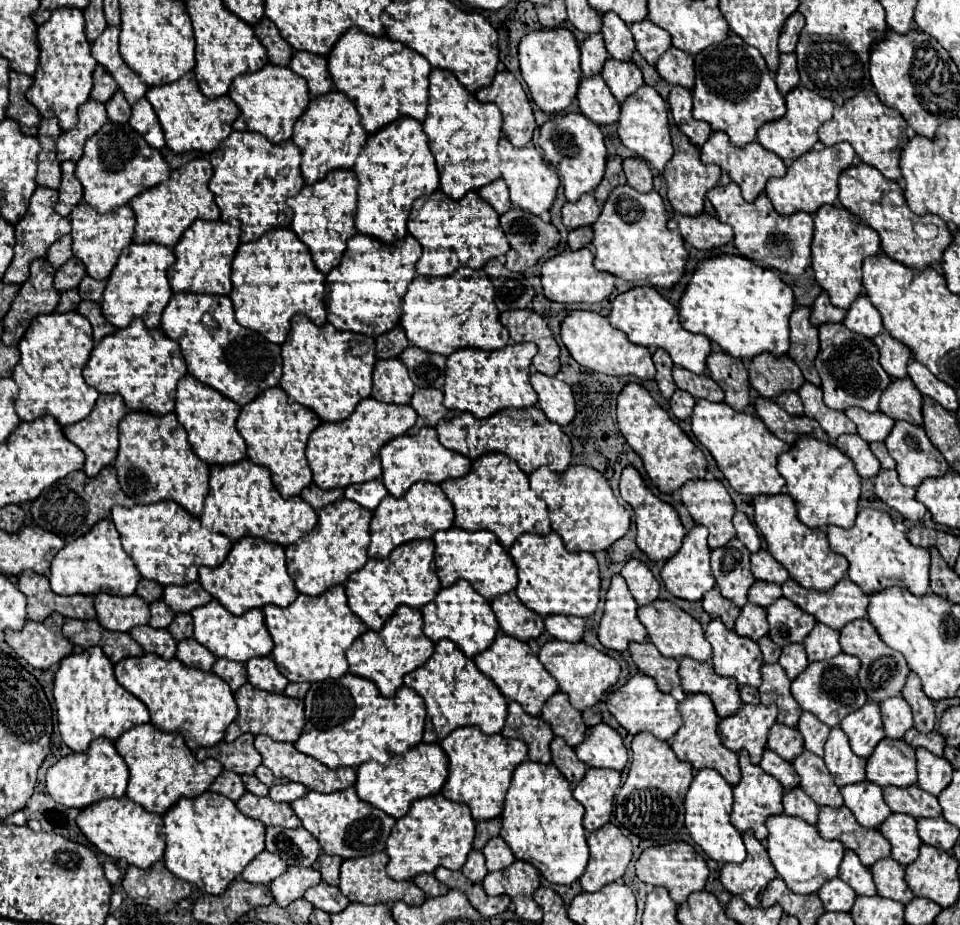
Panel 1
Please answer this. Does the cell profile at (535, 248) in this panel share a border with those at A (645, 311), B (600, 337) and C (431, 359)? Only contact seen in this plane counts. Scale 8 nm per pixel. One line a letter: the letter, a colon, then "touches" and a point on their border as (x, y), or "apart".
A: apart
B: apart
C: apart

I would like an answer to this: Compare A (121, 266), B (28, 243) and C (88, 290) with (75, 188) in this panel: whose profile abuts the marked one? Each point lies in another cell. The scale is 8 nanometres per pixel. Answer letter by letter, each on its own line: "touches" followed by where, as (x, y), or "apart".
A: apart
B: touches (55, 204)
C: apart

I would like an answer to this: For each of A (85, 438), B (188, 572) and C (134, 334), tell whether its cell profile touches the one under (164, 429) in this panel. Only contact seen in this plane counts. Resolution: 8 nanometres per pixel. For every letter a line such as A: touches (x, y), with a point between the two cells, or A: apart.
A: touches (118, 437)
B: touches (173, 501)
C: touches (151, 411)

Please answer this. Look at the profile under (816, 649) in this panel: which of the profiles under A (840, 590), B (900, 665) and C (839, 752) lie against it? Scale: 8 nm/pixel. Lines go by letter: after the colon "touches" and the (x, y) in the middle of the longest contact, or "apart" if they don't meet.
A: touches (828, 625)
B: touches (839, 641)
C: apart

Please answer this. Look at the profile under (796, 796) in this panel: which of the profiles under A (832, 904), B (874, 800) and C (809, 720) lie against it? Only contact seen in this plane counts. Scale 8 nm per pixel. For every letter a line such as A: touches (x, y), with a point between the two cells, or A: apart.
A: apart
B: apart
C: apart

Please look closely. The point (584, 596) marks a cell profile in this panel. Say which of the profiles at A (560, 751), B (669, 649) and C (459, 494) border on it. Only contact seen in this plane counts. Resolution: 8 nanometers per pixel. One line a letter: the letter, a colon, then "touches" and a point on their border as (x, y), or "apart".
A: apart
B: apart
C: touches (527, 532)

